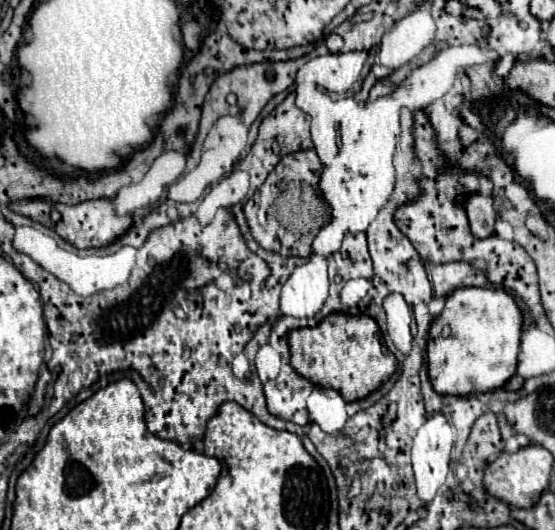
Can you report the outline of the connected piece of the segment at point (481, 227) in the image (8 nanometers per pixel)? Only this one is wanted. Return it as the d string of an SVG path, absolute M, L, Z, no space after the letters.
M480 194L468 196L466 214L468 214L470 230L476 238L488 238L494 234L496 212L492 206L492 196L480 196Z

